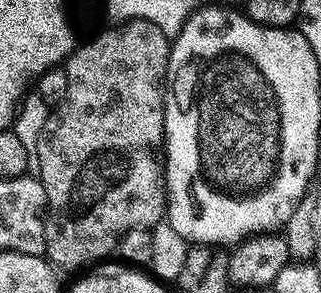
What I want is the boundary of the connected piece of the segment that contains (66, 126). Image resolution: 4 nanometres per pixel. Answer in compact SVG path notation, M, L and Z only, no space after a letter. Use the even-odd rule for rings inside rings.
M128 21L110 28L114 29L83 40L66 58L68 95L64 95L59 105L53 106L34 152L40 155L36 176L46 196L45 256L59 270L85 270L95 263L105 262L105 257L117 250L125 233L133 229L152 230L166 217L164 86L172 41L160 27L147 21Z

